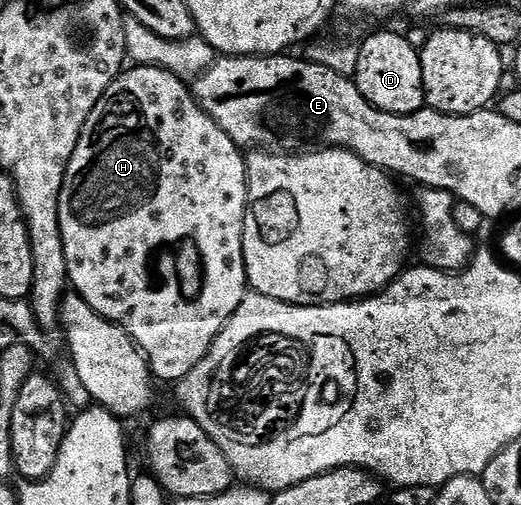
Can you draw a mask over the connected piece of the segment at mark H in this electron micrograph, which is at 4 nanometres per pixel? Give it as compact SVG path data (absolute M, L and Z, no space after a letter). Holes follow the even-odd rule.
M135 65L112 81L111 86L101 95L97 107L89 115L81 135L77 139L77 147L73 151L73 159L67 164L67 174L59 192L59 222L61 223L61 239L65 243L65 263L67 264L67 280L70 288L93 307L93 311L100 313L105 320L114 321L128 333L135 344L143 351L152 374L163 381L178 383L193 371L201 359L209 351L209 347L217 339L217 335L227 325L227 320L241 307L249 292L247 283L247 268L243 259L243 224L247 210L247 159L244 150L217 127L217 123L195 101L194 92L189 88L188 82L164 69L149 67L148 65ZM191 237L197 239L197 247L205 253L207 261L207 287L205 295L187 295L183 281L177 251L189 251Z

